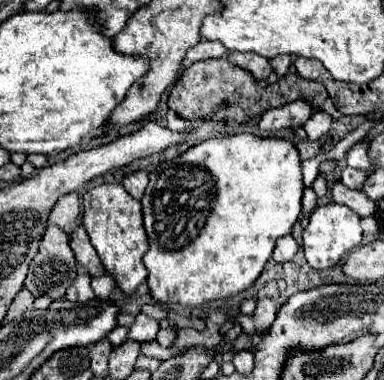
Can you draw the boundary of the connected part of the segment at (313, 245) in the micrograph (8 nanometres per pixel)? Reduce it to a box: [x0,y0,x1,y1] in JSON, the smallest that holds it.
[303,203,361,269]

